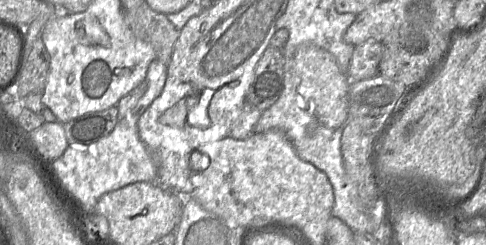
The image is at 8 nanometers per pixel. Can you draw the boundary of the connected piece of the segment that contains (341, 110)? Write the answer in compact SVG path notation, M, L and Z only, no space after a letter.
M305 42L296 47L294 63L296 74L300 77L297 92L305 100L308 112L314 114L319 122L327 128L337 129L343 127L348 120L348 94L350 80L348 75L341 70L334 56L319 46Z

